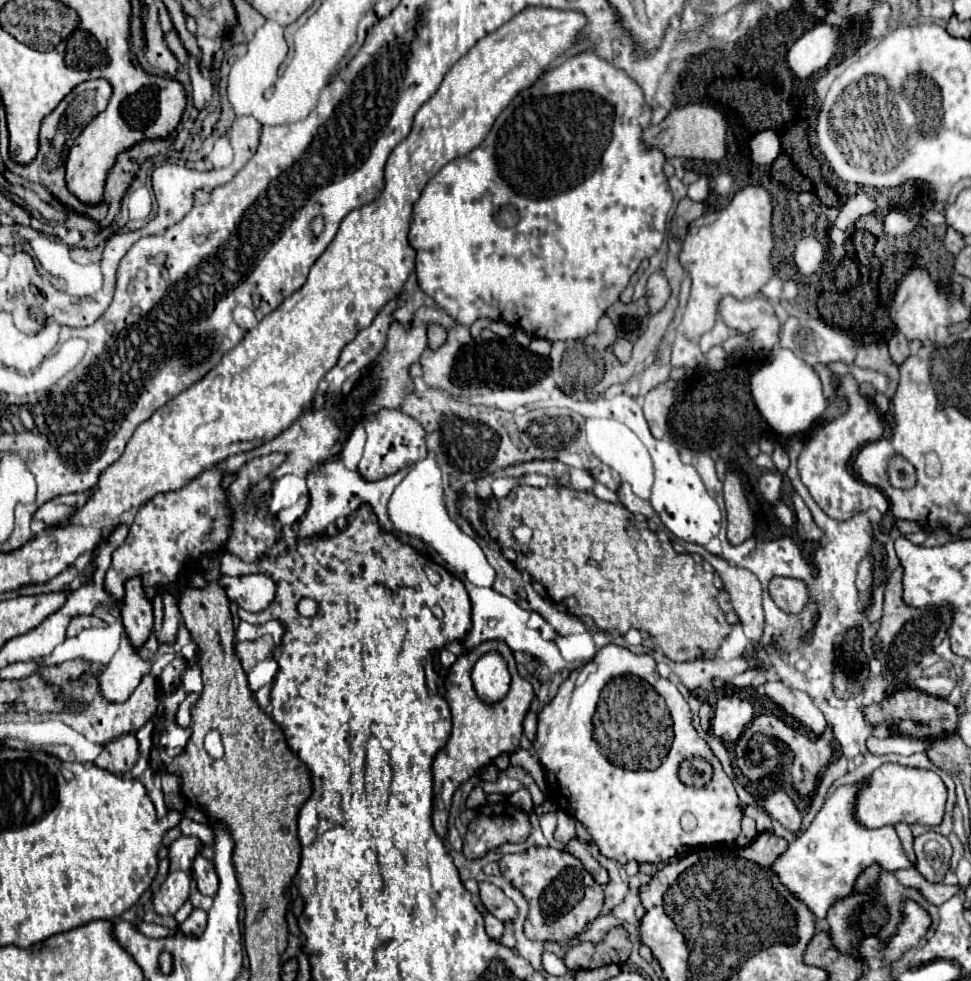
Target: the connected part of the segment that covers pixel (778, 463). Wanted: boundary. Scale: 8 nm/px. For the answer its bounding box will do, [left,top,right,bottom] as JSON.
[773,445,789,473]

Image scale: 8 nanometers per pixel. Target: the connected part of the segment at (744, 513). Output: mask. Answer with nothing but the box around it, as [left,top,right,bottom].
[723,471,755,545]

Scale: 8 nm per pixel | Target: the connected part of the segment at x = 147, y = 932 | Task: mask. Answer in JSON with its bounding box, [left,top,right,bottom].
[137,921,181,938]

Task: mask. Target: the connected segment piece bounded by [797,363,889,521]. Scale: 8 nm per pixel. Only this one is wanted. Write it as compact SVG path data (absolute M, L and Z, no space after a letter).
M817 363L817 365L813 365L813 369L821 379L823 395L825 395L827 403L833 403L835 399L847 399L849 409L841 417L837 417L833 421L819 423L811 431L811 435L805 441L805 445L801 449L801 455L797 459L799 477L801 477L803 485L809 489L813 501L829 517L833 517L837 521L847 521L853 515L857 515L861 511L867 511L867 509L877 509L881 515L885 515L889 511L887 497L877 487L869 487L867 483L859 481L853 475L851 467L849 467L851 457L859 447L863 447L867 441L877 441L877 439L883 437L883 423L881 423L879 409L871 399L867 399L859 393L859 383L855 381L853 375L845 375L839 381L839 385L833 387L833 381L831 381L833 371L829 369L829 365Z

